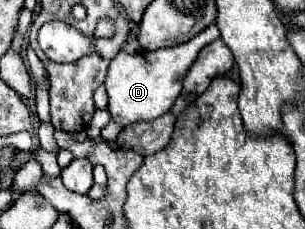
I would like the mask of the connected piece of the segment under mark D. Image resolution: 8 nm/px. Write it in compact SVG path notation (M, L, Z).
M211 24L195 38L191 38L187 44L175 48L163 48L159 52L137 52L137 54L127 54L125 50L121 50L111 60L105 82L109 94L109 112L113 120L123 126L129 126L137 120L153 120L169 112L175 98L183 92L183 78L189 72L191 64L195 62L197 54L201 52L203 46L211 44L217 38L219 30L215 28L215 24Z

